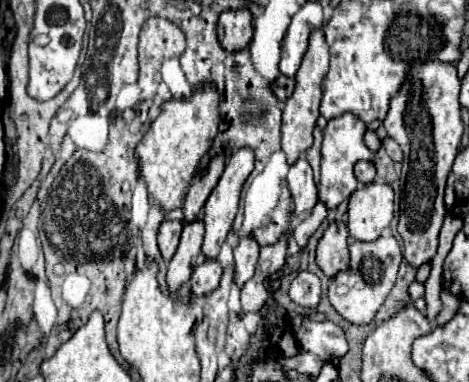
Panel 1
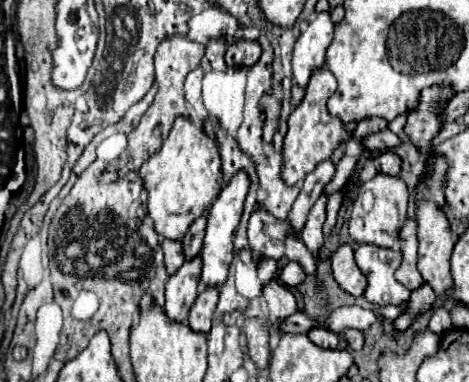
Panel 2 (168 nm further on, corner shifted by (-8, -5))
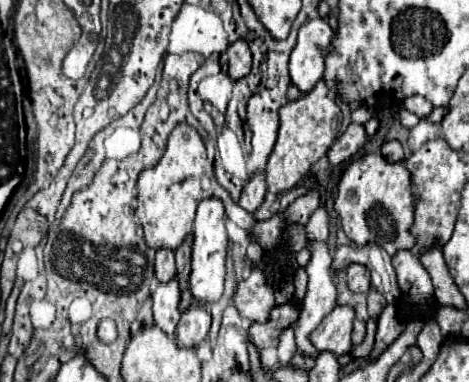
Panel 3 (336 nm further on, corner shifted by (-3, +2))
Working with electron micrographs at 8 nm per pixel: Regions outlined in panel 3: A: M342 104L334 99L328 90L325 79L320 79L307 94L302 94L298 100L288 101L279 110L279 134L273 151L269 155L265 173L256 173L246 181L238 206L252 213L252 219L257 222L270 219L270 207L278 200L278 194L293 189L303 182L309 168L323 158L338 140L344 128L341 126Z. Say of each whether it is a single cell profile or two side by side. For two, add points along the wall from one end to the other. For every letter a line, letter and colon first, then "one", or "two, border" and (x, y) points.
A: two, border (264, 173), (266, 184), (265, 196), (263, 202), (253, 213)

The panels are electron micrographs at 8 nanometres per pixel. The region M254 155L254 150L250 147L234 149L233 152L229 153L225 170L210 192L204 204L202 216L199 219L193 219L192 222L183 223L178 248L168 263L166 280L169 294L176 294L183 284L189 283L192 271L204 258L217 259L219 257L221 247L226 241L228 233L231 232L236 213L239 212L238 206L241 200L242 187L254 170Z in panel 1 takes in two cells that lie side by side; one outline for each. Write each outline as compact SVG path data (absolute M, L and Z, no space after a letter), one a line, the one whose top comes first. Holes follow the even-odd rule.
M250 147L234 149L227 155L225 170L210 192L202 211L201 217L205 225L205 236L201 250L204 258L217 259L221 253L221 247L226 241L228 233L231 232L236 213L239 212L240 192L242 192L242 187L248 176L254 170L254 155L254 150Z
M202 217L183 223L178 248L168 263L166 280L169 294L176 294L183 284L189 283L192 271L204 259L201 250L204 236L205 225Z

